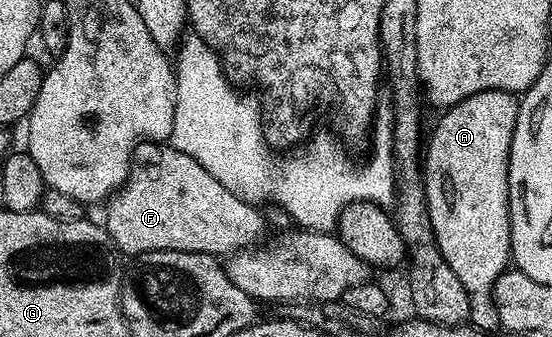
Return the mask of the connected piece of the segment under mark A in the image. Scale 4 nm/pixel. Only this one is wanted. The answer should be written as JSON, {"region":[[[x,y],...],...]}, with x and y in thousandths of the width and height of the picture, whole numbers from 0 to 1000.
{"region":[[[924,270],[859,276],[810,320],[783,389],[775,451],[766,451],[768,534],[764,552],[775,591],[775,641],[790,706],[790,736],[808,769],[808,786],[830,810],[830,834],[855,878],[857,932],[886,926],[888,858],[899,819],[922,789],[928,766],[928,682],[920,617],[920,469],[924,430],[942,332],[942,294]]]}

